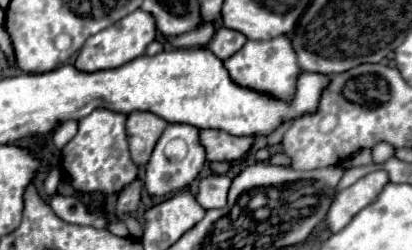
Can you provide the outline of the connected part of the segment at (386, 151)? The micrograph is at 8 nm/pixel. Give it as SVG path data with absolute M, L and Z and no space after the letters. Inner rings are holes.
M385 141L377 143L371 151L373 151L373 161L375 163L385 163L387 159L391 159L395 155L395 147L391 143L385 143Z

